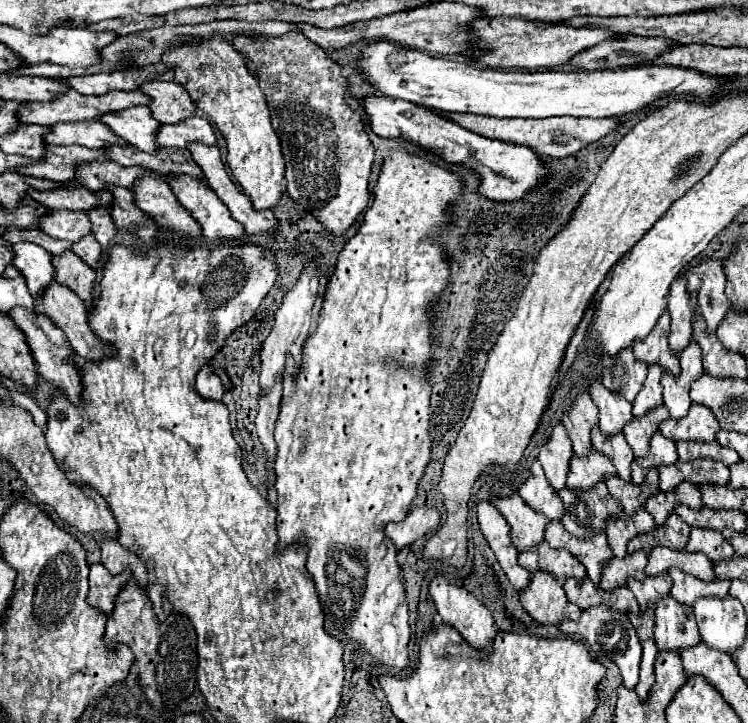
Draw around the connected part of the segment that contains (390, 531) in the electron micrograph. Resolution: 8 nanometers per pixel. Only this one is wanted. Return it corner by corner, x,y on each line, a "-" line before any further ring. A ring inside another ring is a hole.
419,507
411,509
401,523
389,523
385,527
385,535
401,551
425,537
427,531
431,533
435,527
439,527
439,511
433,507

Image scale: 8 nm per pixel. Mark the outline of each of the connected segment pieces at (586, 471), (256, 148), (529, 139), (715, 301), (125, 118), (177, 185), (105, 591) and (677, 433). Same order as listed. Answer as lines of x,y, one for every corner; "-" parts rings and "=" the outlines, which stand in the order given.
591,451
587,459
577,459
573,455
567,475
567,487
571,491
591,491
607,475
615,475
615,467
605,455
599,455
597,451
=
215,35
197,45
179,45
163,55
163,63
175,67
175,81
187,87
197,107
205,111
227,141
227,163
257,211
275,209
285,191
285,161
279,137
269,119
269,107
257,79
247,71
243,55
=
437,111
441,117
473,131
483,137
491,137
497,141
507,141
507,143
517,143
517,145
527,145
535,149
541,155
553,157
553,159
563,159
569,155
575,155
579,149
587,147
593,141
603,139
611,131
615,131
621,125
619,117
551,117
551,119
497,119
497,117
487,117
487,115
471,115
471,113
447,113
447,111
=
707,259
699,267
693,267
693,269
701,277
699,313
707,323
707,333
715,335
719,323
725,319
727,311
731,309
729,299
725,297
727,277
723,273
721,263
715,259
=
139,105
139,107
131,107
127,111
117,111
117,113
111,113
111,115
103,115
103,121
105,125
111,127
111,131
115,131
115,135
127,139
133,147
145,151
145,153
157,153
159,151
159,143
157,143
157,131
161,127
161,123
153,117
151,109
145,107
145,105
=
171,175
171,189
179,203
193,215
193,219
197,219
207,239
223,241
245,237
243,225
235,223
223,201
201,181
187,175
=
101,563
91,565
87,603
109,615
115,607
115,599
119,591
127,585
129,579
131,579
131,571
123,571
123,575
113,577
=
691,405
689,413
679,419
667,419
659,425
659,431
671,439
671,441
715,441
715,435
719,431
719,423
715,415
703,405

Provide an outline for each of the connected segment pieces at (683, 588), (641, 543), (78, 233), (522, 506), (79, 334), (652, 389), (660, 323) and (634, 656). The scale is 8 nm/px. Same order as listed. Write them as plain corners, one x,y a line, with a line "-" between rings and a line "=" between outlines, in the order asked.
669,571
669,575
673,577
673,589
671,589
671,597
685,605
685,607
693,607
693,603
701,597
727,597
729,595
729,583
727,581
699,581
693,575
687,575
683,571
=
673,513
663,527
657,527
657,531
637,535
635,539
631,539
629,553
637,551
637,549
643,549
649,553
651,549
655,549
655,545
683,551
687,547
687,541
689,541
689,531
691,531
691,527
679,515
=
53,211
41,219
41,229
53,239
65,239
77,243
85,235
91,233
91,221
85,213
69,213
69,211
=
511,495
507,499
497,499
493,505
501,511
511,527
511,535
515,539
515,547
519,551
537,547
545,541
545,527
549,519
543,519
537,511
533,511
519,495
=
51,283
51,287
47,287
47,295
41,301
35,301
37,313
47,315
55,325
59,325
65,335
69,337
71,347
77,351
79,357
87,359
87,361
99,361
103,357
111,357
115,355
115,347
111,343
103,343
91,329
89,325
89,317
87,317
87,307
81,303
81,299
77,295
73,295
73,291
69,287
63,287
59,283
=
649,367
649,375
643,383
643,391
635,397
635,403
633,403
633,415
635,417
643,417
651,409
663,405
663,401
661,401
661,383
659,383
661,375
663,375
661,367
=
663,313
657,319
653,331
645,339
637,339
633,343
633,353
635,359
647,365
661,365
673,377
679,377
679,359
667,345
667,331
669,331
669,315
=
591,607
581,613
581,619
577,621
563,621
559,629
569,637
579,637
581,643
591,649
595,657
605,655
609,657
621,671
623,685
627,689
635,689
639,683
639,661
641,661
641,643
637,639
637,633
633,625
629,623
625,613
617,613
609,607

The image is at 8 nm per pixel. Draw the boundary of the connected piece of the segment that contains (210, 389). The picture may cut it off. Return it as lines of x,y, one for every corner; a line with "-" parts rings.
209,365
197,373
197,393
201,397
223,397
223,385

